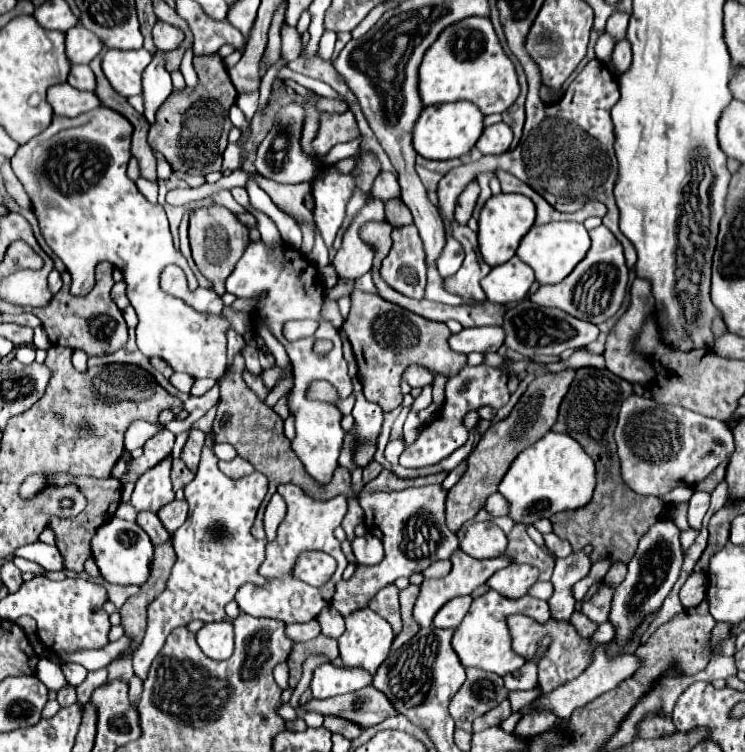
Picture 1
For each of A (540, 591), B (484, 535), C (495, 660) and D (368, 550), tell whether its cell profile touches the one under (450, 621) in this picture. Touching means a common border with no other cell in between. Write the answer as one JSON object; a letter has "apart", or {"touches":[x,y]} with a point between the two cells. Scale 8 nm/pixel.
{"A":"apart","B":"apart","C":{"touches":[466,613]},"D":"apart"}

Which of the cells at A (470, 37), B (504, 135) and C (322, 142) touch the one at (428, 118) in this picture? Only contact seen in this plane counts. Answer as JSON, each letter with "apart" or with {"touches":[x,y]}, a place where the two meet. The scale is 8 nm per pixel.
{"A":{"touches":[458,101]},"B":{"touches":[479,137]},"C":"apart"}

